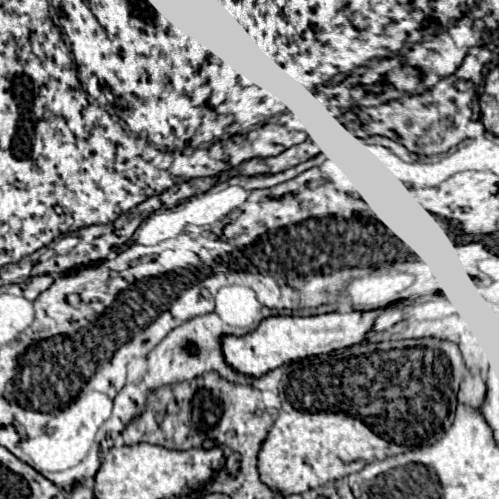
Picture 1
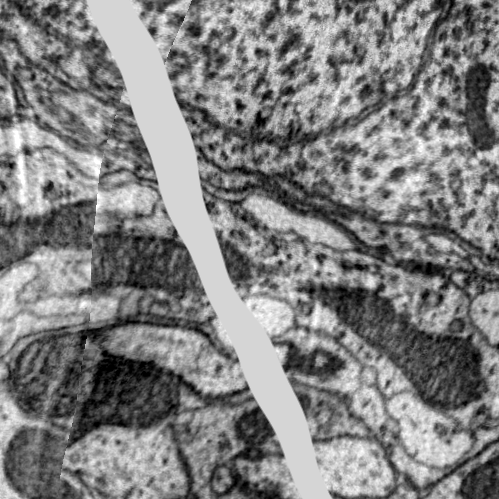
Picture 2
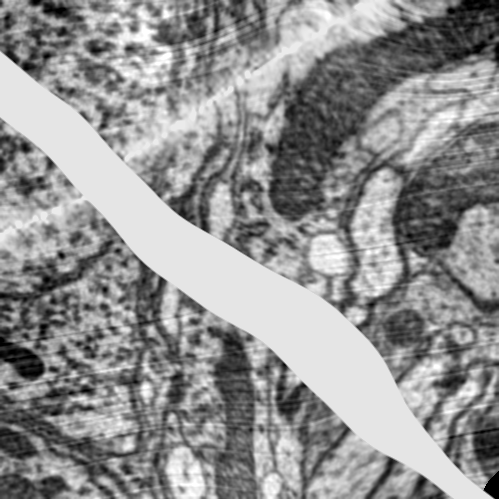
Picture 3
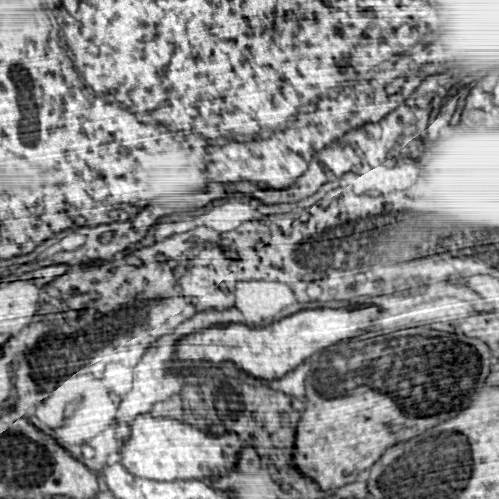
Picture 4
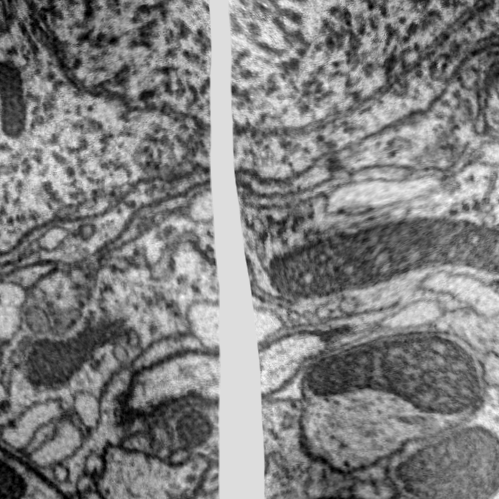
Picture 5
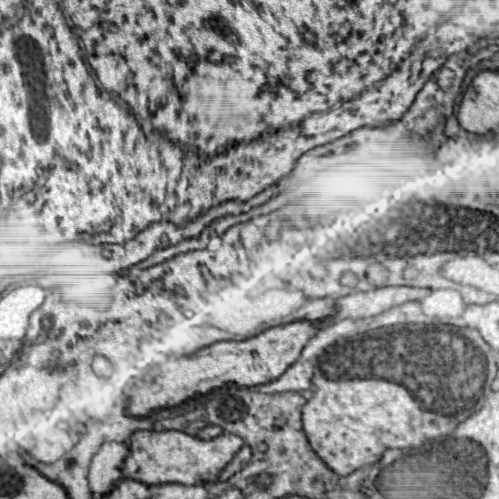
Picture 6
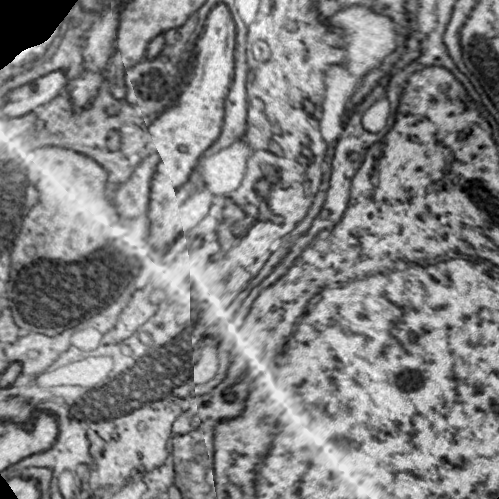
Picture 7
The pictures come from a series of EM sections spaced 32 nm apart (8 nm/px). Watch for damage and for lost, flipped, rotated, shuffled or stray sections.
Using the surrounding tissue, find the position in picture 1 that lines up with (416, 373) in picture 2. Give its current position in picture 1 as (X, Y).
(84, 374)

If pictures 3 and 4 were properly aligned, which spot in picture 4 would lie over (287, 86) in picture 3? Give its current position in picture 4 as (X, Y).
(384, 197)

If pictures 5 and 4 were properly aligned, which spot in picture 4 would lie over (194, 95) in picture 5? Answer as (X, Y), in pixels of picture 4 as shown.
(194, 112)

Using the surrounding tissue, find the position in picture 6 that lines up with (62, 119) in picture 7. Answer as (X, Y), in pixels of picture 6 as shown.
(300, 473)

